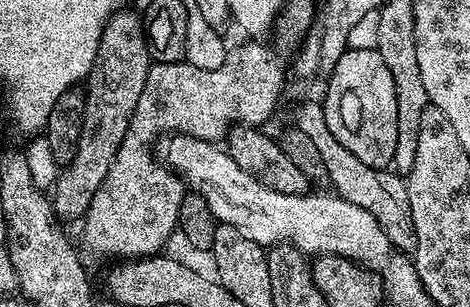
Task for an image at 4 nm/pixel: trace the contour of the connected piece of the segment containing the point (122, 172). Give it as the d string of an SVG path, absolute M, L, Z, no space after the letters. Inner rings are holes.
M246 40L243 46L233 47L224 64L211 70L196 68L185 60L154 62L108 176L96 188L86 217L81 219L83 244L102 258L114 258L110 260L157 255L178 230L182 194L178 175L163 165L152 149L156 140L171 134L190 134L214 144L237 125L261 127L278 106L285 78L281 60L262 40Z

